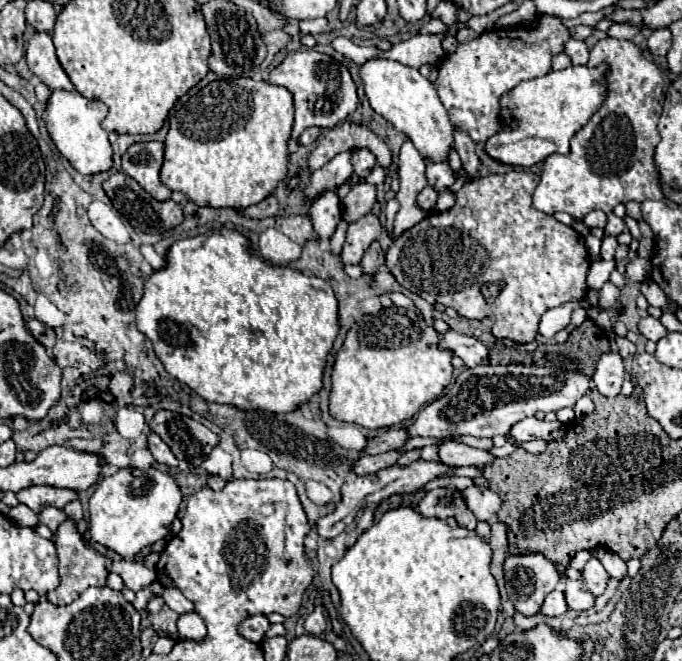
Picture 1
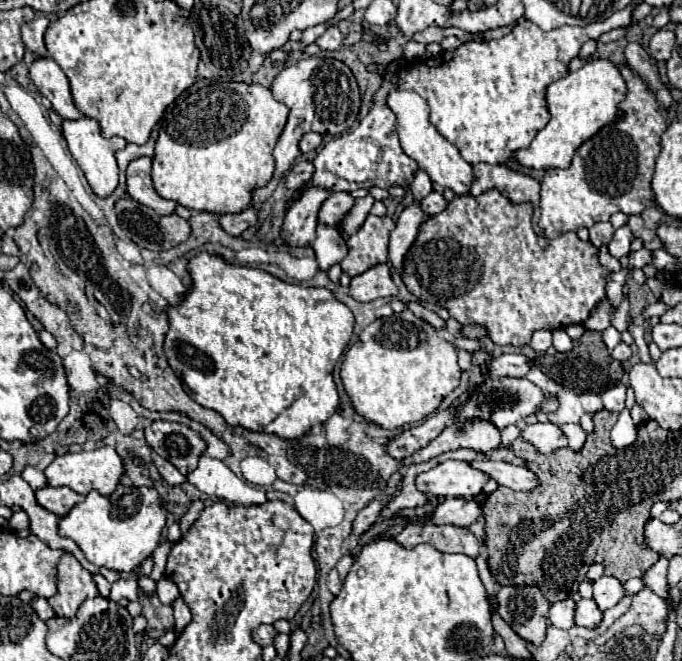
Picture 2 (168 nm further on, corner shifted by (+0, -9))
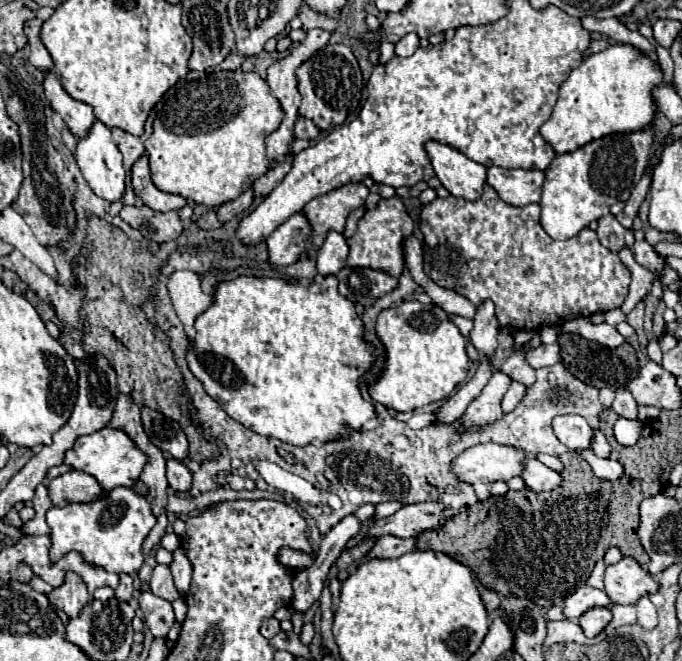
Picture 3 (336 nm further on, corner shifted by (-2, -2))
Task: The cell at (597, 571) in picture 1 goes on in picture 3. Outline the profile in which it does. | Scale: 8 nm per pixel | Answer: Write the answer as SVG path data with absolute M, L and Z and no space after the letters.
M624 556L618 564L606 568L604 592L616 604L636 604L642 596L660 590L658 580L650 576L634 558Z

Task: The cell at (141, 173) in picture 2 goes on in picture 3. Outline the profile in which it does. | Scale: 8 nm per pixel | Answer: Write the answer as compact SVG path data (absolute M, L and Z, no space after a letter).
M142 154L140 160L132 166L132 186L136 196L150 206L156 212L170 212L170 210L180 210L188 204L186 198L176 196L176 194L166 194L158 190L152 180L150 180L150 168L148 168L148 156Z

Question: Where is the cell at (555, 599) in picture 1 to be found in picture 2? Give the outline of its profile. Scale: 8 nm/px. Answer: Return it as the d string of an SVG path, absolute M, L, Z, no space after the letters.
M568 597L564 601L558 601L550 607L548 611L548 621L554 625L554 627L560 627L560 629L570 629L574 625L574 601Z

